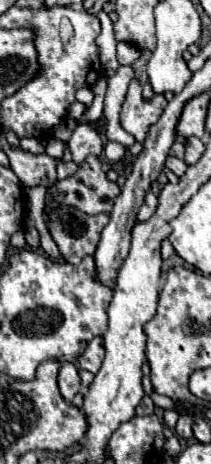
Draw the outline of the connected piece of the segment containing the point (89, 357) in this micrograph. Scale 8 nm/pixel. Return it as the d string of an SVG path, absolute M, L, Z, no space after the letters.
M95 337L83 351L83 355L75 361L77 367L81 369L87 369L91 373L97 373L101 369L101 363L103 363L103 337Z

